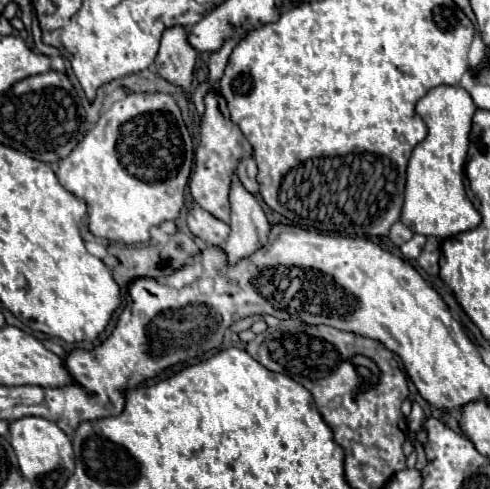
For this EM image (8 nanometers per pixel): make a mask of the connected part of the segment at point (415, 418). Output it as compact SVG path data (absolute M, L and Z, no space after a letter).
M413 401L413 409L411 409L411 415L407 417L407 423L411 429L423 429L423 421L425 421L423 409L419 407L419 403Z

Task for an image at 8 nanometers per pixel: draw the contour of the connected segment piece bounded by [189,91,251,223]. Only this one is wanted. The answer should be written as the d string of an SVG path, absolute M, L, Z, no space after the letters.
M209 91L205 95L205 115L201 119L201 143L195 153L195 171L189 181L189 189L193 189L195 201L215 215L217 219L229 223L229 187L231 177L237 171L241 159L251 155L251 145L239 131L239 127L229 119L229 109L225 99L217 91Z

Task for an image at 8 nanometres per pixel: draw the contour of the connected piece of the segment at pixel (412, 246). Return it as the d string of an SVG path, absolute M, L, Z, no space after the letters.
M415 235L411 241L403 243L403 245L401 245L403 257L407 257L407 259L417 259L419 253L423 251L423 247L425 247L425 241L427 241L427 239L425 239L423 235Z

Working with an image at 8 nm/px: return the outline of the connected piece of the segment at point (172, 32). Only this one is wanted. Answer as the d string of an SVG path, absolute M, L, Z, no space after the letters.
M183 27L165 29L161 39L161 49L155 59L155 69L165 81L179 87L185 99L191 99L195 59L197 53L187 43L187 31Z

